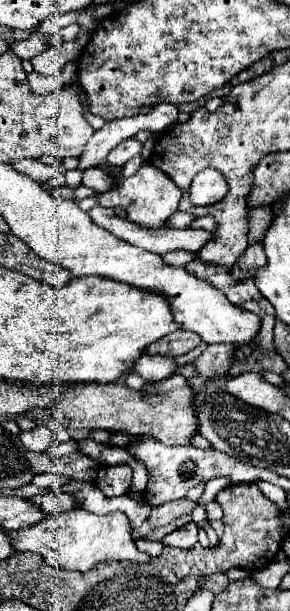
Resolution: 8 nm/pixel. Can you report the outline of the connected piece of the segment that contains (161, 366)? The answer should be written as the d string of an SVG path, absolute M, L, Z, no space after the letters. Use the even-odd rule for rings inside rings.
M141 354L141 358L137 358L137 362L133 362L133 370L137 372L143 380L163 380L169 378L175 372L175 362L173 358L167 356L151 356L151 354Z

